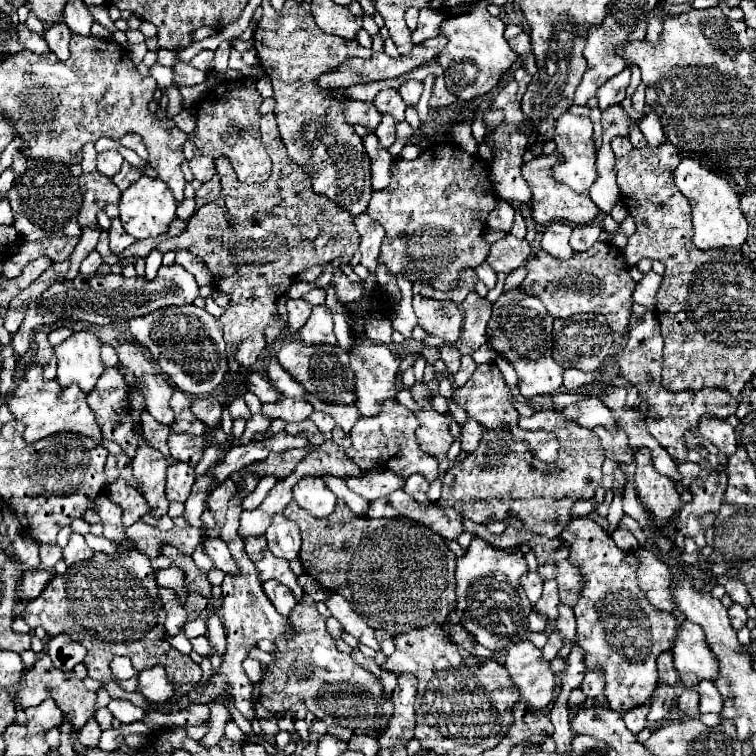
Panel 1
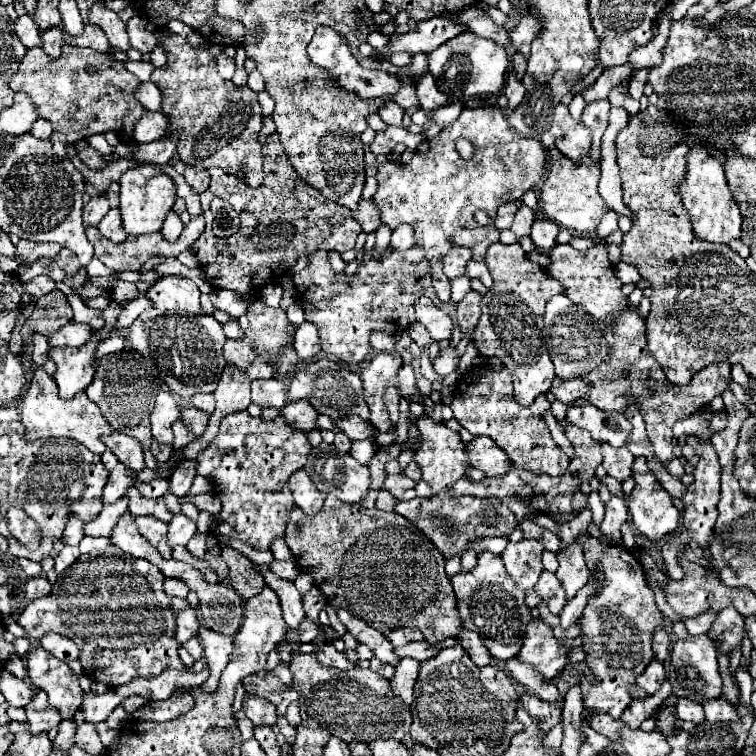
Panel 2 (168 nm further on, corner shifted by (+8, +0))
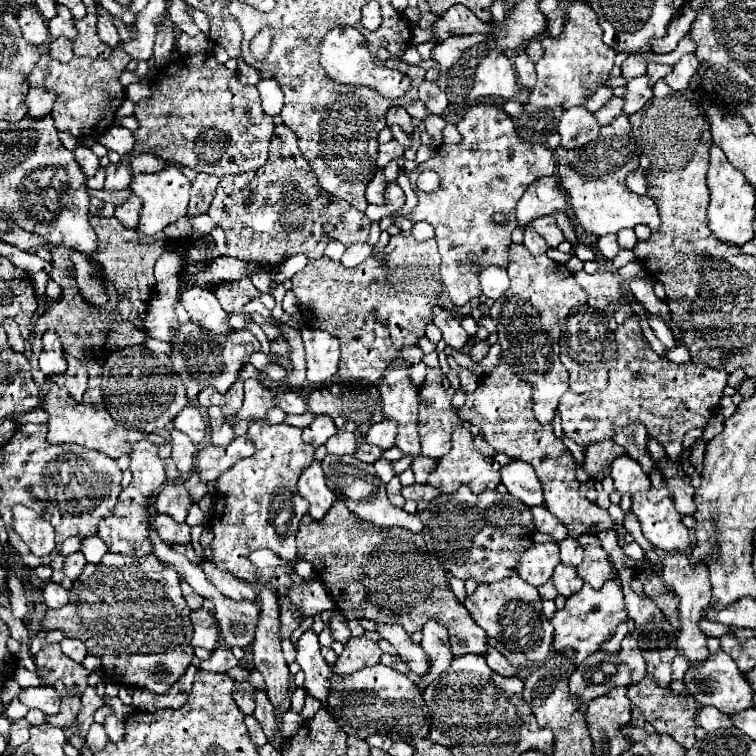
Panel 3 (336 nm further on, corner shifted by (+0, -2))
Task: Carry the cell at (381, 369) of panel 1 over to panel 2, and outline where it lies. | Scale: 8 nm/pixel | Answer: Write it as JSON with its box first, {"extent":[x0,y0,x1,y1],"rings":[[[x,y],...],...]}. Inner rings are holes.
{"extent":[359,352,403,432],"rings":[[[379,352],[371,356],[359,372],[363,390],[365,390],[365,402],[371,410],[369,420],[379,432],[387,432],[391,428],[389,414],[383,404],[383,390],[387,386],[397,386],[397,370],[401,366],[403,366],[403,360],[399,354]]]}

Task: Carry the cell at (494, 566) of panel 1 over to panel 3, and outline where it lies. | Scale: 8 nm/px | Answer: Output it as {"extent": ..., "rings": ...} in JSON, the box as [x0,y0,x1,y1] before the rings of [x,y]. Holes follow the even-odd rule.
{"extent":[465,572,553,662],"rings":[[[513,572],[507,580],[477,586],[477,590],[465,600],[471,618],[487,632],[487,636],[499,640],[509,650],[527,654],[527,660],[531,662],[541,662],[553,652],[553,626],[543,616],[541,604],[543,600],[537,588],[523,582],[517,572]]]}

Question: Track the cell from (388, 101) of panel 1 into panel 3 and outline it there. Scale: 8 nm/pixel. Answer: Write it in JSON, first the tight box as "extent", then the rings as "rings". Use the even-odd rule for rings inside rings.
{"extent":[387,106,413,134],"rings":[[[395,106],[395,108],[391,108],[391,110],[387,112],[387,126],[393,126],[393,124],[401,126],[407,134],[411,134],[411,132],[413,132],[411,116],[409,116],[409,114],[407,114],[407,110],[405,110],[405,108],[401,108],[401,106]]]}

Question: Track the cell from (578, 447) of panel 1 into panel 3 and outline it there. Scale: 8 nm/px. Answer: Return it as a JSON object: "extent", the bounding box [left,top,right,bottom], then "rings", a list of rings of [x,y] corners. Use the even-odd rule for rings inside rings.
{"extent":[585,440,627,476],"rings":[[[603,440],[603,442],[597,442],[597,444],[591,444],[585,448],[587,456],[585,456],[585,470],[587,474],[595,476],[599,470],[605,470],[609,468],[609,464],[619,458],[619,456],[625,456],[627,450],[619,444],[615,444],[613,440]]]}

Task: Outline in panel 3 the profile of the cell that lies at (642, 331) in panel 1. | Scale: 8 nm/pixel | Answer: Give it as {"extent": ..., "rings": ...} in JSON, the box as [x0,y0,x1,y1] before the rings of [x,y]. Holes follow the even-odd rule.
{"extent":[559,316,727,462],"rings":[[[629,316],[614,334],[619,356],[617,364],[609,372],[607,388],[579,396],[571,390],[563,394],[559,416],[565,436],[585,448],[589,444],[613,438],[615,426],[623,428],[631,422],[643,422],[649,438],[657,440],[673,462],[679,462],[685,432],[691,428],[703,428],[715,414],[721,392],[727,386],[727,374],[705,364],[685,366],[659,358],[641,332],[639,316]]]}

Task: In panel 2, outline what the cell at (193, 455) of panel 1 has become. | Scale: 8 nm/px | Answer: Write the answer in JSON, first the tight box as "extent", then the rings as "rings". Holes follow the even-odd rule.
{"extent":[173,420,195,448],"rings":[[[177,420],[177,422],[173,424],[173,434],[175,434],[175,440],[173,440],[173,446],[175,446],[175,448],[185,448],[189,442],[195,440],[195,434],[191,434],[191,432],[183,426],[181,420]]]}

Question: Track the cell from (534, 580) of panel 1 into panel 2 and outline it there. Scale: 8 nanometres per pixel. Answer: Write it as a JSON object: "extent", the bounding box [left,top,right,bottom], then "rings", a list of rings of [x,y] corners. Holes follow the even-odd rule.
{"extent":[501,538,543,592],"rings":[[[523,538],[517,544],[509,544],[507,550],[501,554],[507,572],[513,576],[519,590],[529,592],[535,588],[543,566],[541,566],[541,552],[543,546],[537,540]]]}

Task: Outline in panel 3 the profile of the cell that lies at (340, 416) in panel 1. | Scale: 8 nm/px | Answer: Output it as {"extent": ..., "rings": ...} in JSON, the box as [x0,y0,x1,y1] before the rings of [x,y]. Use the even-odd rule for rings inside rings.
{"extent":[365,420,397,450],"rings":[[[381,420],[379,424],[373,424],[365,442],[375,444],[383,450],[389,450],[395,446],[395,438],[397,438],[397,422],[395,420]]]}

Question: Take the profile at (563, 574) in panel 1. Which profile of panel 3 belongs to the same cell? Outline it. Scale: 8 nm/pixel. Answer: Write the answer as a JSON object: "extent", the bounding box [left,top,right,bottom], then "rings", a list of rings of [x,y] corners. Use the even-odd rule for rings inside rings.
{"extent":[577,534,613,588],"rings":[[[587,534],[587,536],[579,536],[577,540],[585,550],[583,562],[577,566],[577,572],[593,588],[601,588],[613,576],[613,568],[609,564],[607,552],[603,550],[603,546],[601,546],[597,536]]]}

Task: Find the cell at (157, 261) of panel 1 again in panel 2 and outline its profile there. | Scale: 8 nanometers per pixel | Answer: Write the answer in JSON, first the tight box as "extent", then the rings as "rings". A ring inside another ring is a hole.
{"extent":[49,300,126,400],"rings":[[[112,300],[102,311],[105,325],[103,328],[95,330],[93,338],[89,342],[85,342],[83,346],[51,348],[49,356],[57,364],[57,372],[53,374],[53,378],[59,386],[59,396],[63,400],[73,398],[77,392],[83,392],[91,384],[91,380],[95,376],[95,368],[97,368],[95,350],[107,338],[107,334],[114,327],[118,315],[125,306],[126,304],[118,304]]]}

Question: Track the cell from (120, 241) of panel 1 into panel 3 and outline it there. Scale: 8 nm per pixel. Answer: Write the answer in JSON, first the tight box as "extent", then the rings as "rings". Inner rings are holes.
{"extent":[115,192,141,228],"rings":[[[131,192],[129,198],[115,208],[115,218],[121,224],[127,224],[127,228],[135,228],[139,220],[139,210],[141,210],[141,198]]]}

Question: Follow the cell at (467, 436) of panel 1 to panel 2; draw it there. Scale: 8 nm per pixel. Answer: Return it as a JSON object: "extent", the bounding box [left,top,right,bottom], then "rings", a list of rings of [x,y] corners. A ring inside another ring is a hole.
{"extent":[465,436,511,476],"rings":[[[475,436],[469,444],[465,444],[465,448],[471,466],[487,476],[501,476],[511,466],[507,454],[503,454],[503,450],[499,450],[499,446],[495,446],[495,442],[487,436]]]}

